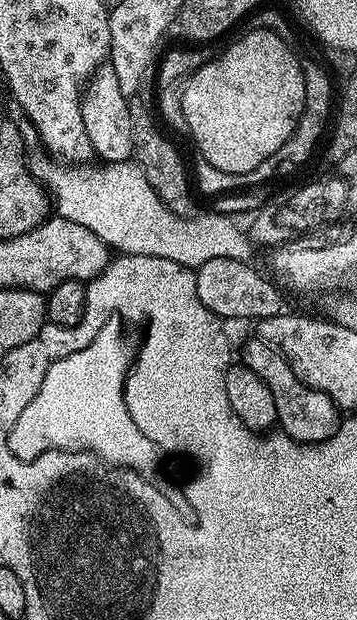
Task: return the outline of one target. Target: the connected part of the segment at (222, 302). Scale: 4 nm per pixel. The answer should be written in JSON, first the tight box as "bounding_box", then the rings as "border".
{"bounding_box":[196,257,282,321],"border":[[[217,257],[196,268],[199,301],[211,309],[211,313],[222,321],[228,319],[250,319],[256,321],[282,314],[281,291],[261,271],[252,267],[252,262]]]}

